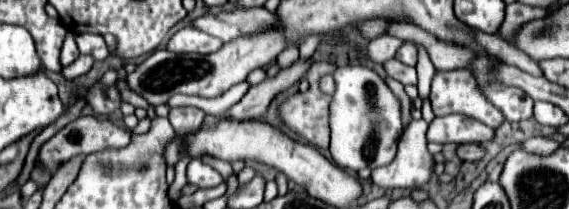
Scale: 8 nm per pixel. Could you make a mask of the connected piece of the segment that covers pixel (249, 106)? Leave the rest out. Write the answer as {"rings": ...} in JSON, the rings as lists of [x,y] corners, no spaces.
{"rings":[[[298,58],[292,66],[288,68],[282,68],[276,76],[272,78],[266,78],[264,82],[252,86],[246,96],[234,104],[226,116],[234,118],[234,120],[250,120],[250,118],[260,118],[266,114],[270,102],[284,90],[288,90],[290,86],[298,84],[300,78],[306,76],[308,68],[312,66],[312,60],[308,58]]]}

